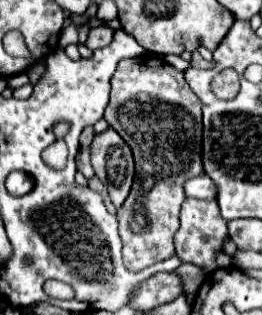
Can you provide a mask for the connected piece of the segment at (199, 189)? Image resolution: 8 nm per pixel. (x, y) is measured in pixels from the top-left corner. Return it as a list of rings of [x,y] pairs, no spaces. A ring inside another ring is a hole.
[[[196,176],[184,184],[184,192],[188,198],[212,200],[216,196],[216,186],[208,176]]]

